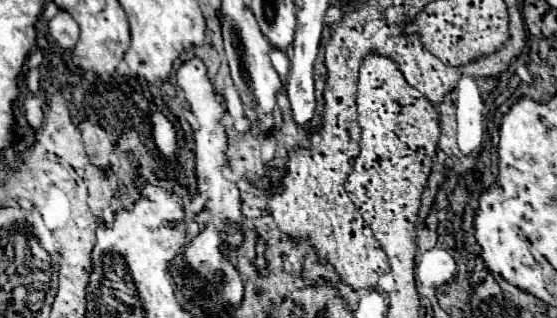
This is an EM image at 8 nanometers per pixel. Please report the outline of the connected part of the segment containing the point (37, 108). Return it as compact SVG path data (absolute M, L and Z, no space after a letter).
M29 96L25 102L25 110L27 110L27 122L31 126L39 128L43 122L43 98L41 96Z

